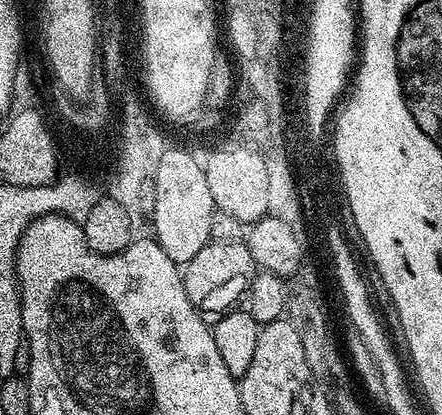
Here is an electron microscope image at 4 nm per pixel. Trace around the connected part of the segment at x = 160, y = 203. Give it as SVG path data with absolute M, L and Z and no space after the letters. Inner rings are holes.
M181 146L166 147L159 161L155 176L154 210L151 232L157 244L163 246L163 254L179 266L187 265L203 246L211 243L211 214L214 212L211 186L199 170L191 154Z

